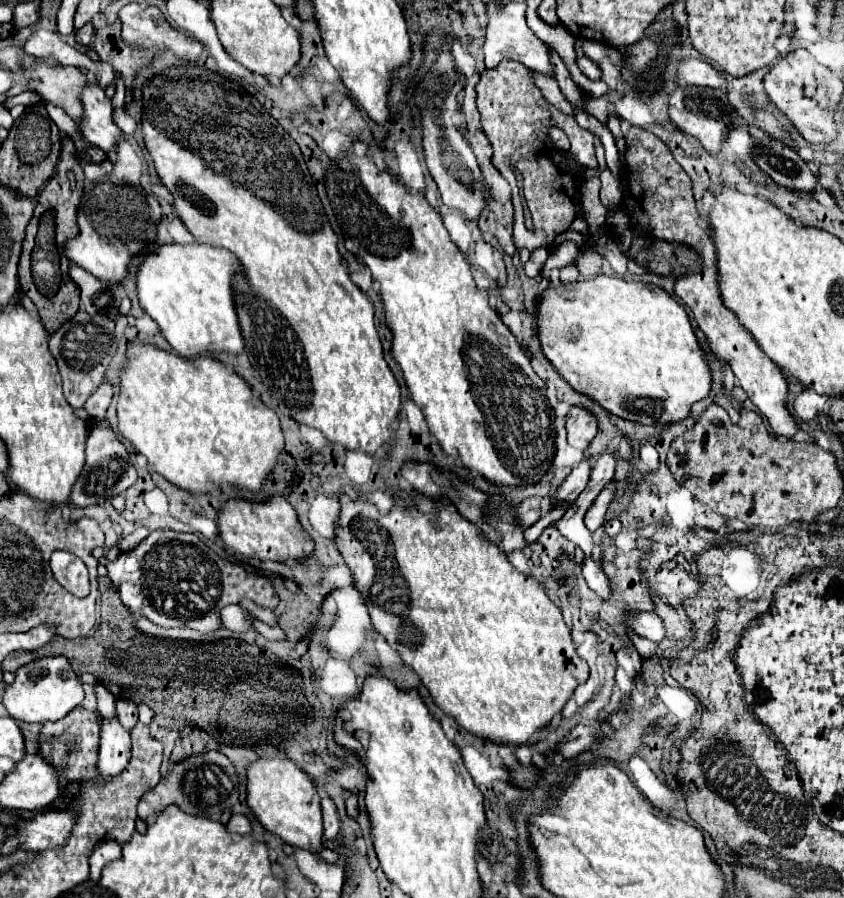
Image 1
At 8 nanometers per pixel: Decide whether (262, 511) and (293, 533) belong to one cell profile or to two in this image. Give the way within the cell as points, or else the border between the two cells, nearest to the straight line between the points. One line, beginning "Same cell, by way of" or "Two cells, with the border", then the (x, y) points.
Same cell, by way of (268, 527)

